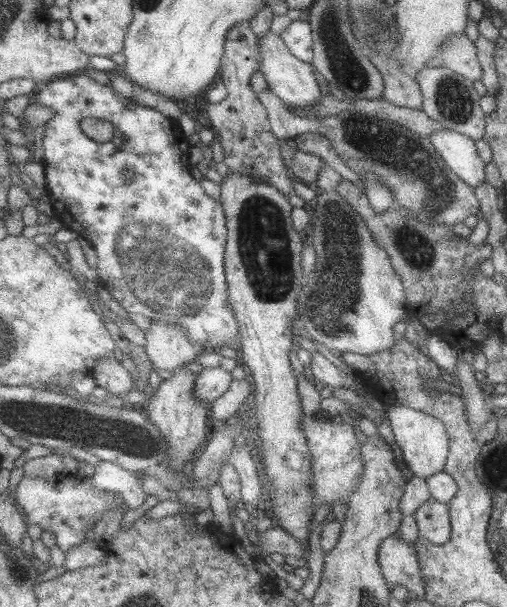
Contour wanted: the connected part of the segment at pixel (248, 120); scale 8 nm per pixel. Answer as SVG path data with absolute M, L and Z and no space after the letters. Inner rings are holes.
M249 21L236 24L227 33L221 72L228 94L221 104L209 107L208 115L212 120L213 132L220 136L220 144L226 153L223 161L229 170L272 183L279 192L290 196L295 191L293 174L283 165L279 155L279 139L271 130L267 108L261 104L259 95L251 90L251 76L253 72L261 70L259 41L260 38Z

